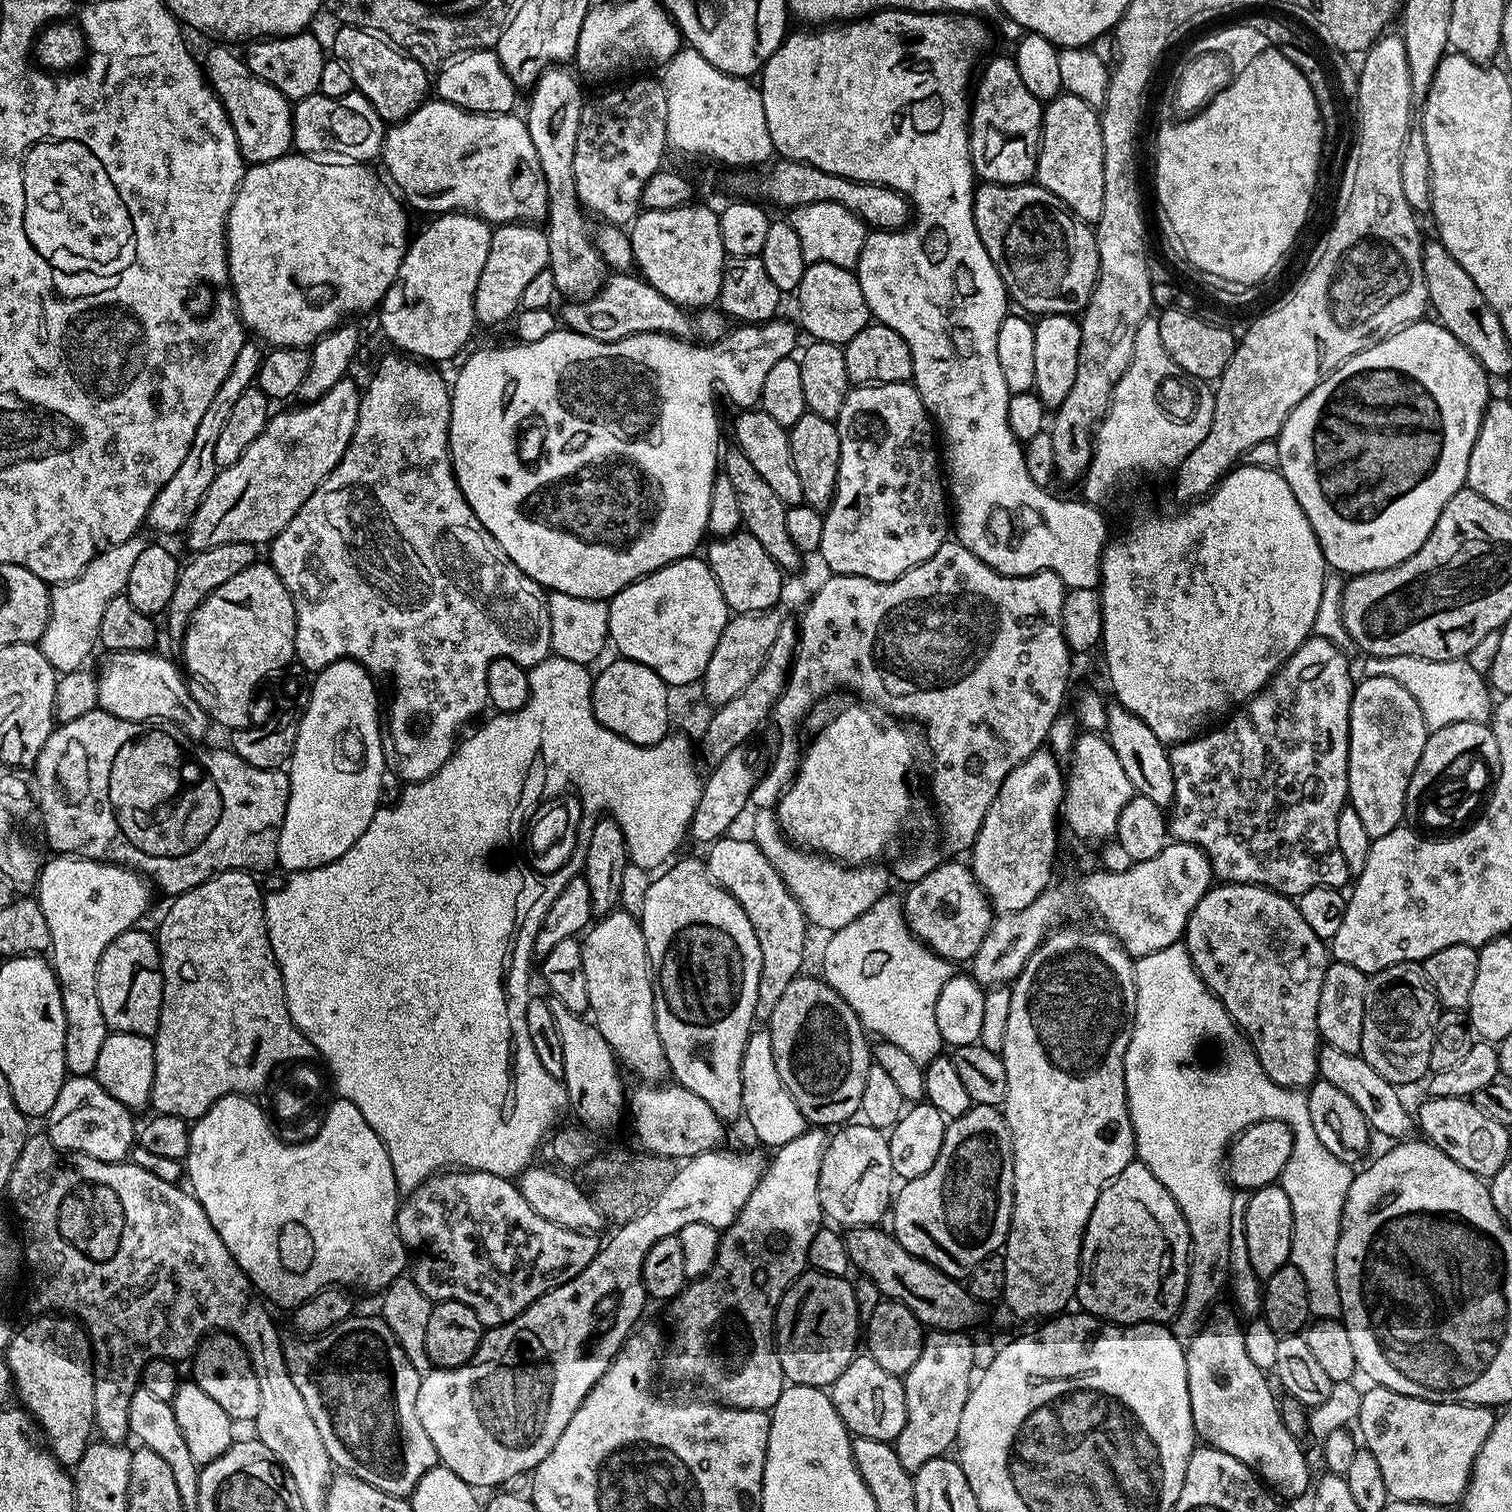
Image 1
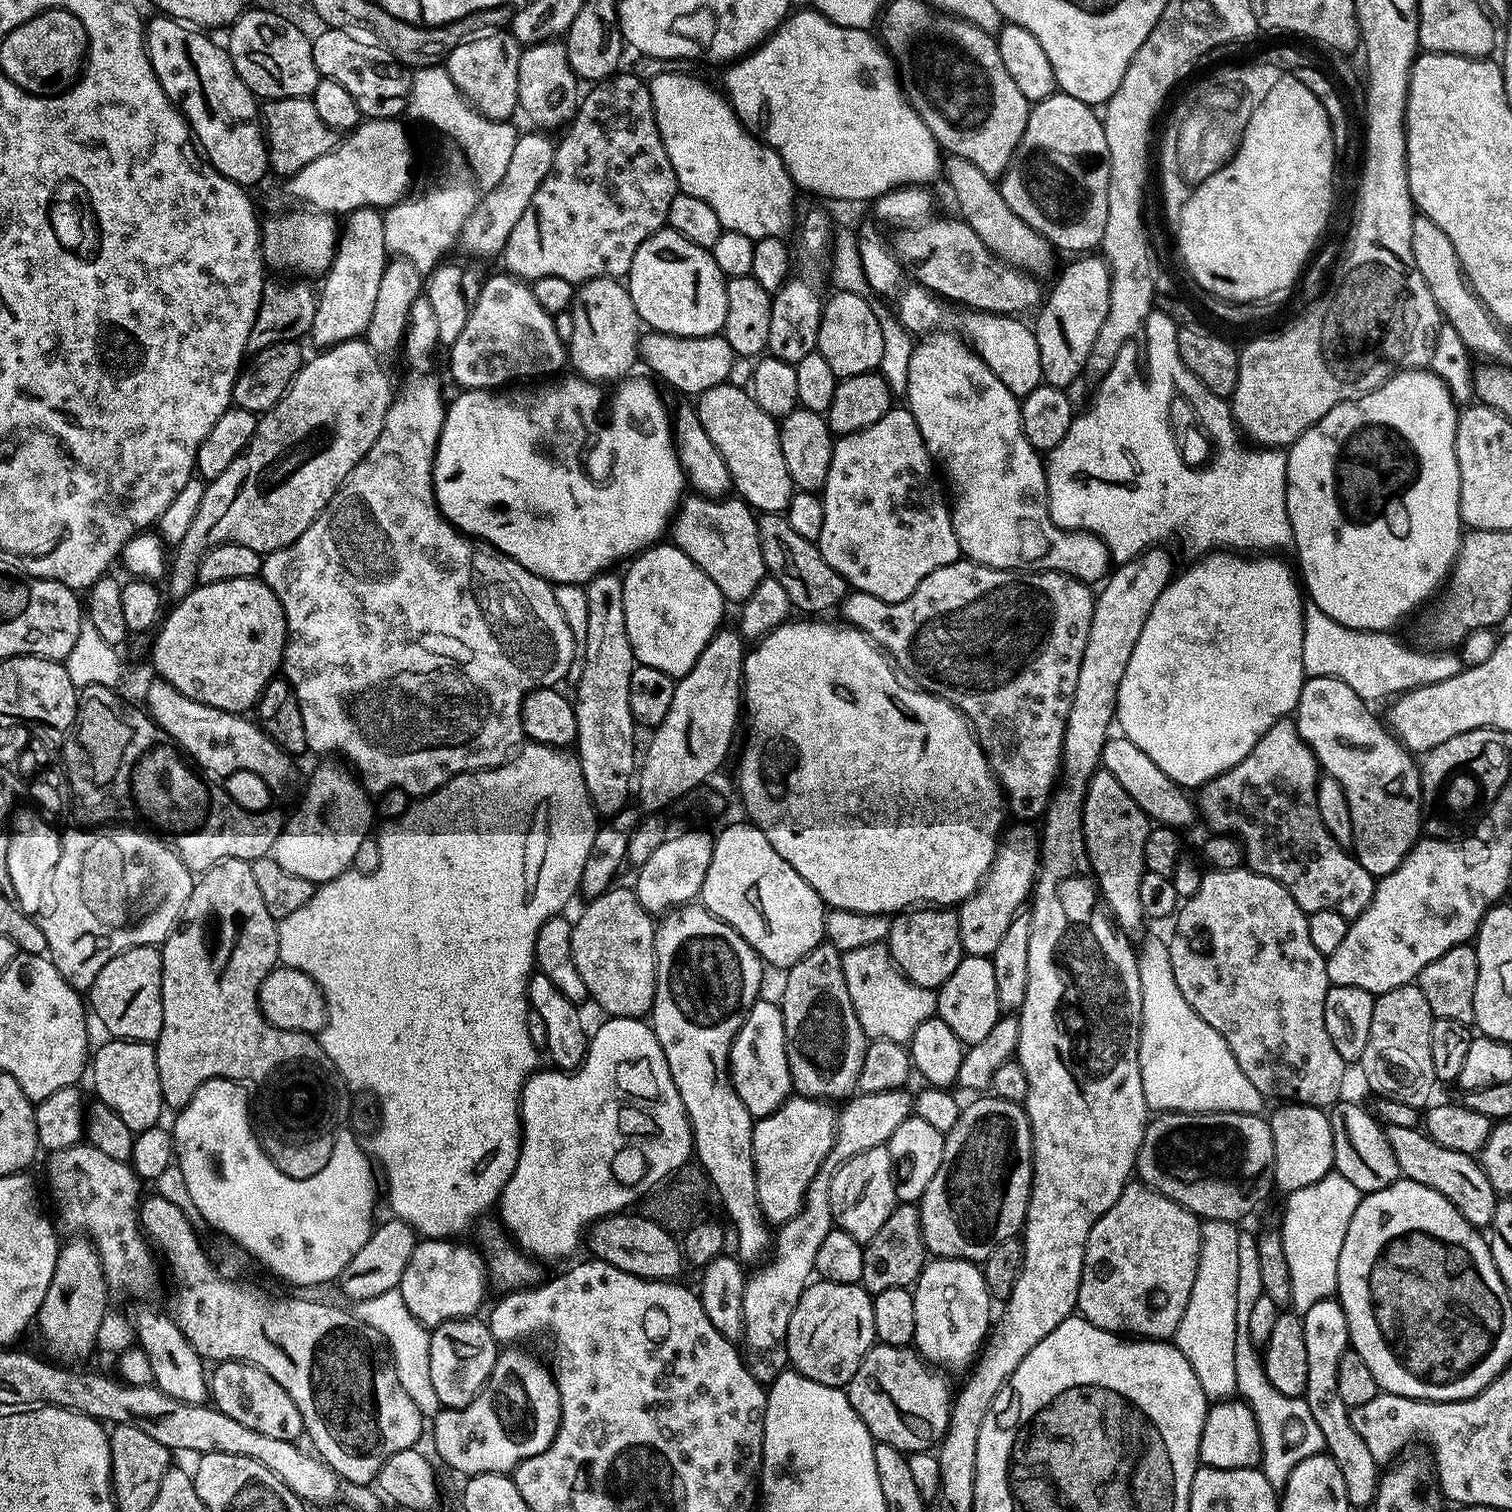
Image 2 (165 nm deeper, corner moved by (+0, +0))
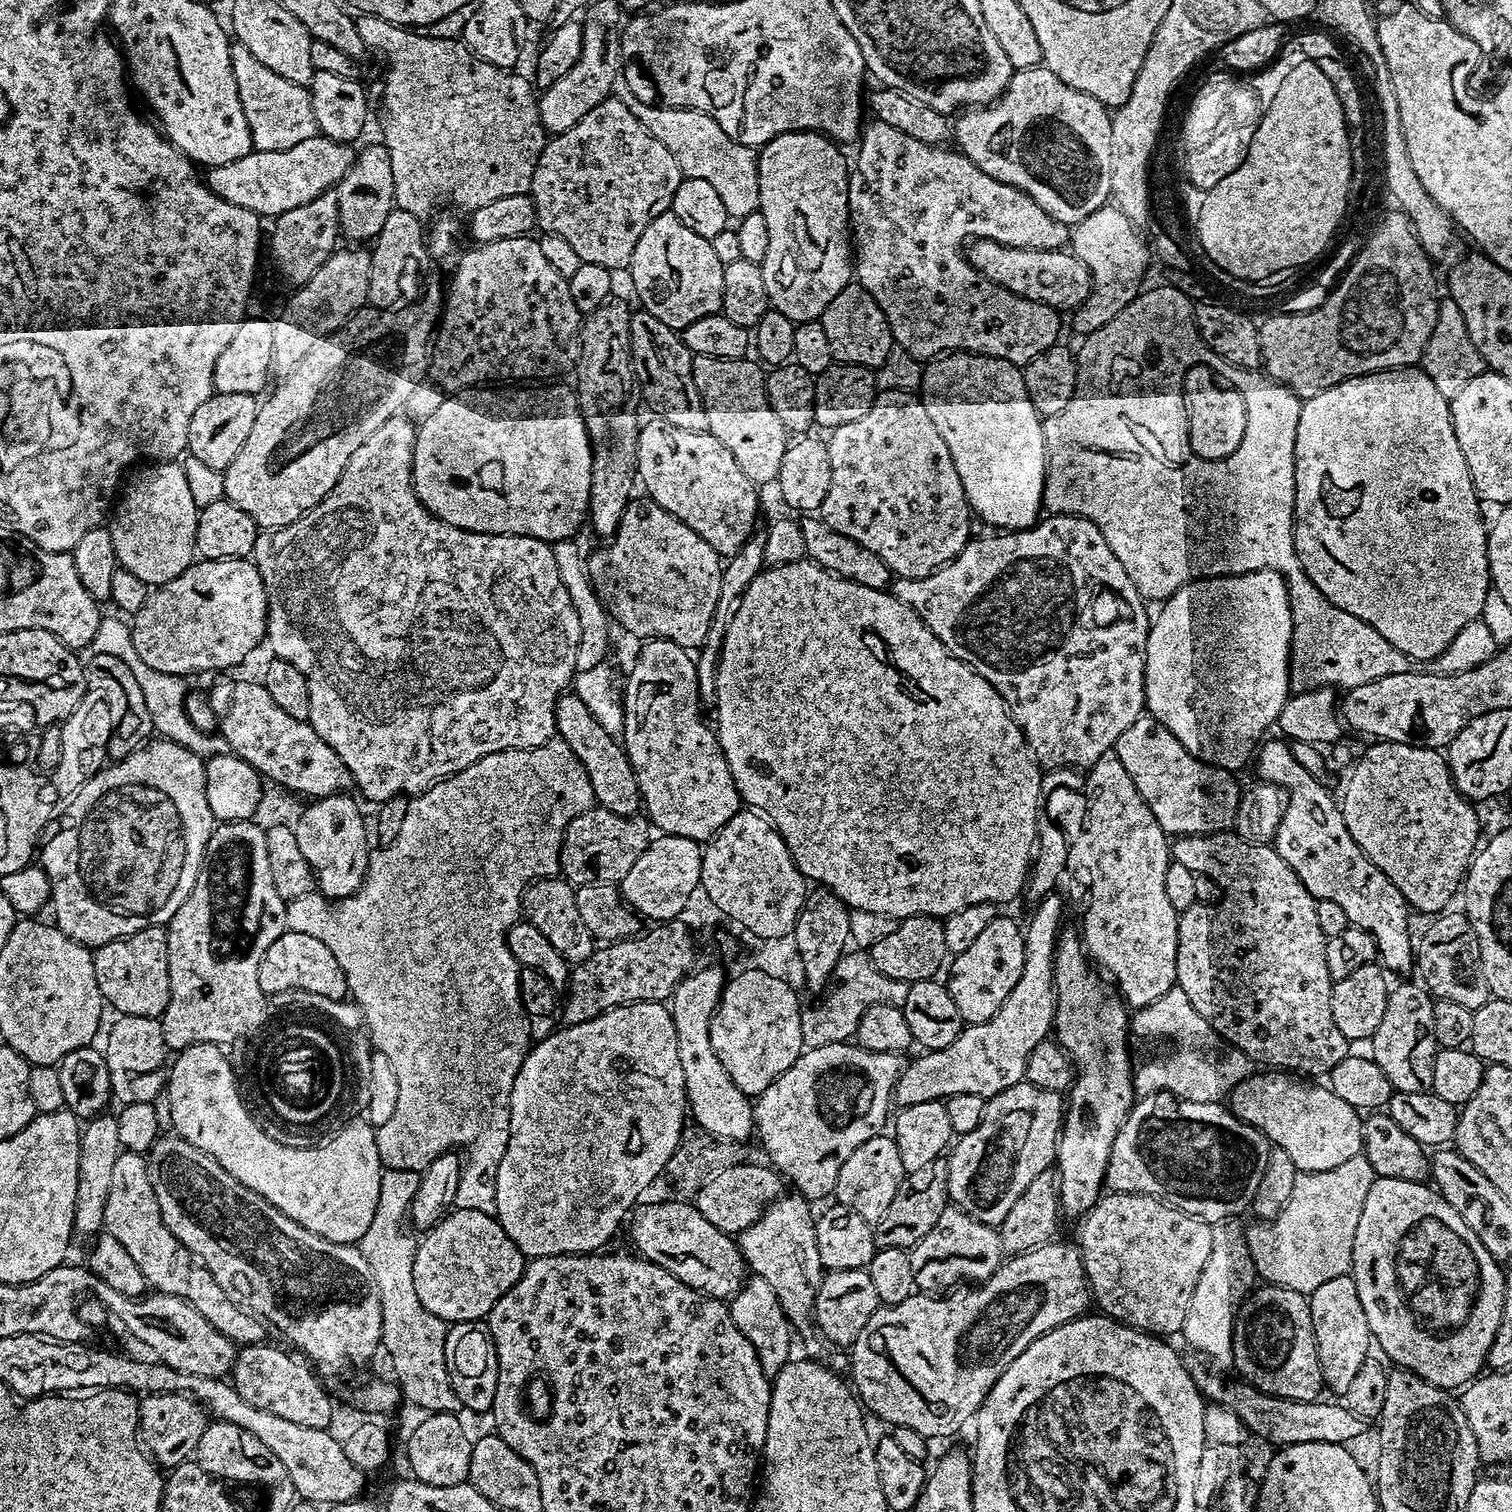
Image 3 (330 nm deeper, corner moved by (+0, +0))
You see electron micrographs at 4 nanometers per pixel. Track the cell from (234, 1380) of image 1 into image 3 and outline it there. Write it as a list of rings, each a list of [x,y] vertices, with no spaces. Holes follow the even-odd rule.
[[[249,1344],[237,1351],[235,1364],[230,1371],[232,1387],[258,1410],[278,1414],[278,1418],[298,1422],[298,1426],[327,1429],[333,1423],[333,1401],[322,1389],[317,1377],[303,1363],[300,1365],[292,1361],[286,1353],[271,1348],[269,1344]]]

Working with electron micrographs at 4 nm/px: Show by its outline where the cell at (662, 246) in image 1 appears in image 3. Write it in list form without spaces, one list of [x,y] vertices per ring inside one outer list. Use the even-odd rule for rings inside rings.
[[[669,210],[654,218],[650,226],[646,226],[646,234],[638,238],[638,246],[634,246],[630,273],[632,272],[632,284],[640,295],[643,311],[649,312],[654,320],[660,321],[666,327],[673,330],[691,329],[699,325],[700,320],[715,317],[721,311],[724,292],[724,267],[718,262],[718,254],[714,254],[714,246],[706,238],[698,238],[694,230],[686,230],[682,222]]]

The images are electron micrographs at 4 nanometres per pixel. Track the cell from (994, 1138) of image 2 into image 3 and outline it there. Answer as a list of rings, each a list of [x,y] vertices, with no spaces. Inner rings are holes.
[[[1027,1082],[991,1097],[980,1121],[951,1145],[952,1156],[947,1157],[949,1201],[978,1222],[1000,1225],[1026,1186],[1053,1167],[1065,1109],[1061,1093]]]

